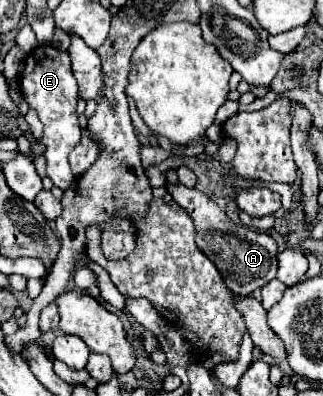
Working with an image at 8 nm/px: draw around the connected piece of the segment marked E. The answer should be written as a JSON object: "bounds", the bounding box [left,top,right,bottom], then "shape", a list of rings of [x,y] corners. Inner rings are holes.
{"bounds":[20,45,80,191],"shape":[[[52,45],[36,47],[28,53],[24,73],[20,79],[22,93],[32,109],[36,109],[40,121],[44,123],[44,139],[46,145],[46,161],[48,161],[48,177],[56,187],[66,191],[74,175],[68,165],[68,153],[78,145],[80,141],[80,125],[78,125],[78,113],[76,113],[76,101],[78,101],[78,85],[74,81],[74,75],[70,73],[70,57],[66,51],[56,49]]]}

